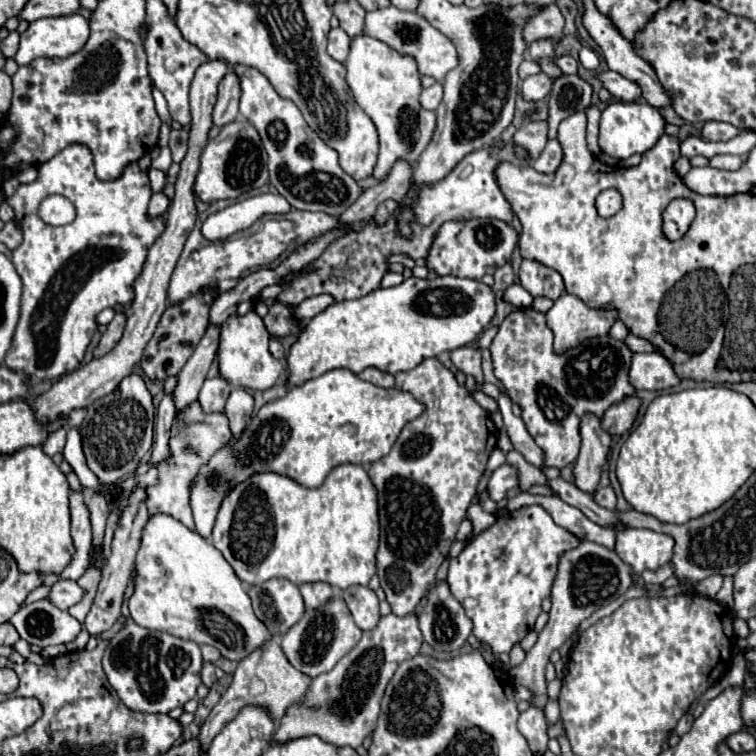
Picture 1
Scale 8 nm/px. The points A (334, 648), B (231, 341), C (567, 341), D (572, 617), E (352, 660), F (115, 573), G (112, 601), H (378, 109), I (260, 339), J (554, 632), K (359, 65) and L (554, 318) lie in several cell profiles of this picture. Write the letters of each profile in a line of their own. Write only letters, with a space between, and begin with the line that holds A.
A
B I
C L
D J
E
F G
H K

